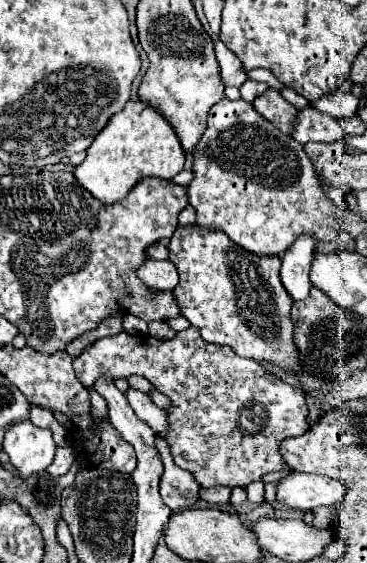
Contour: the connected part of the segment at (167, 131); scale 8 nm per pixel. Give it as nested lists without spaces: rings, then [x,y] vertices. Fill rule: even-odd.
[[[128,100],[128,104],[108,120],[106,128],[86,150],[86,158],[76,166],[74,176],[94,198],[102,202],[118,202],[140,178],[154,176],[170,180],[182,168],[184,150],[170,122],[148,102]]]

